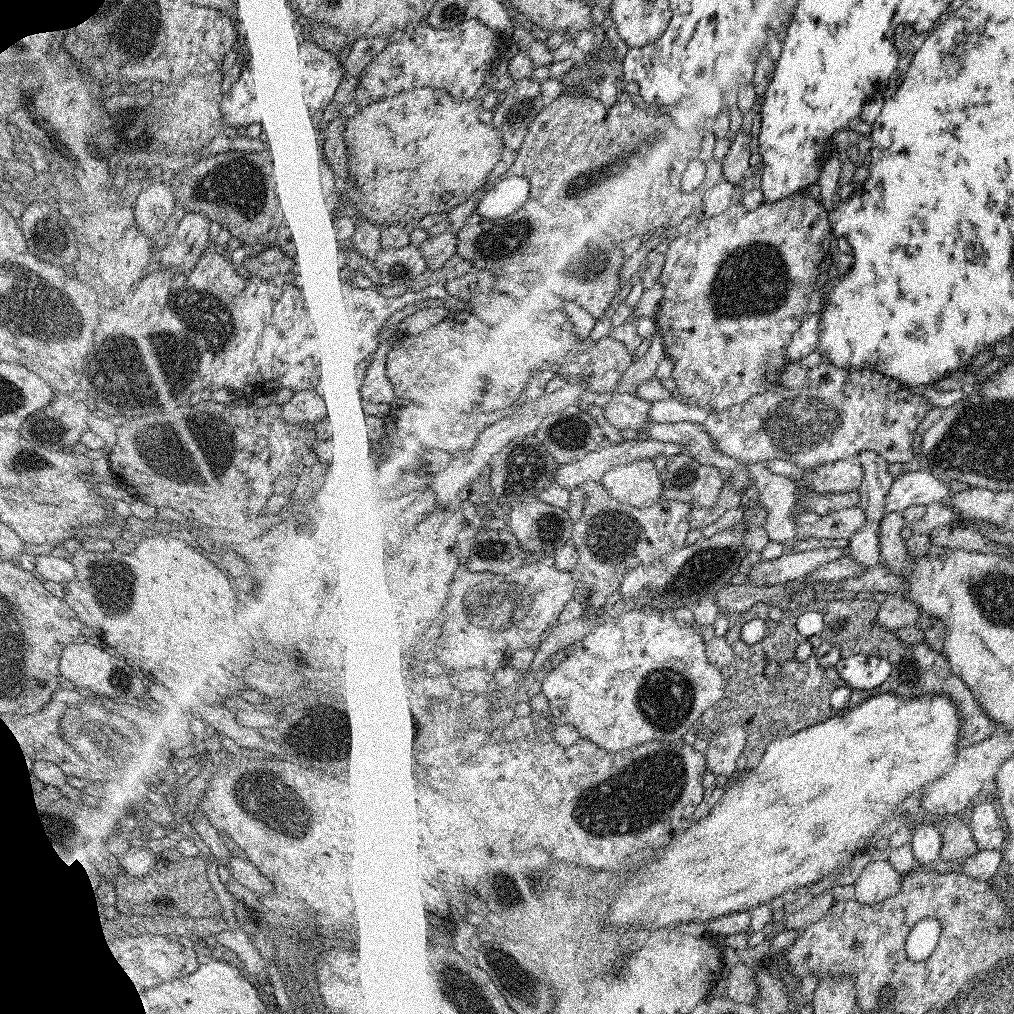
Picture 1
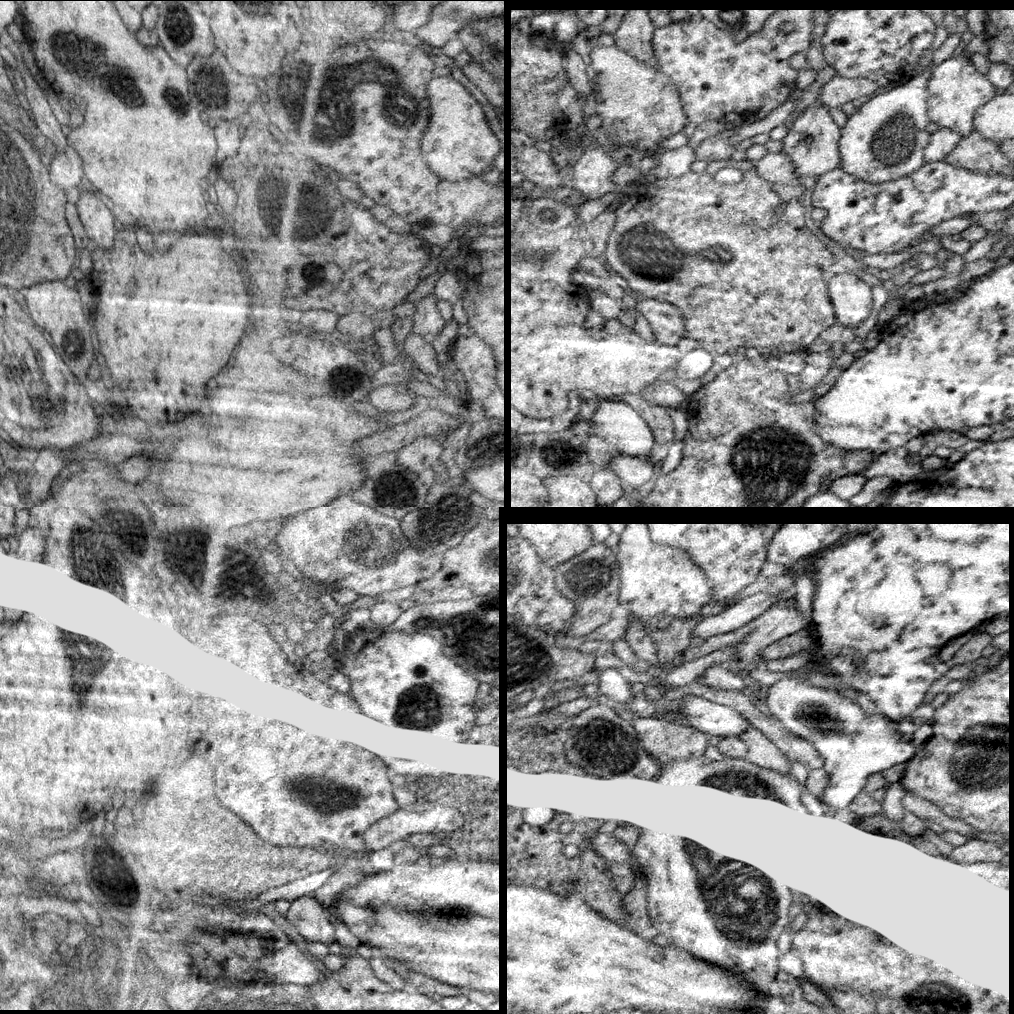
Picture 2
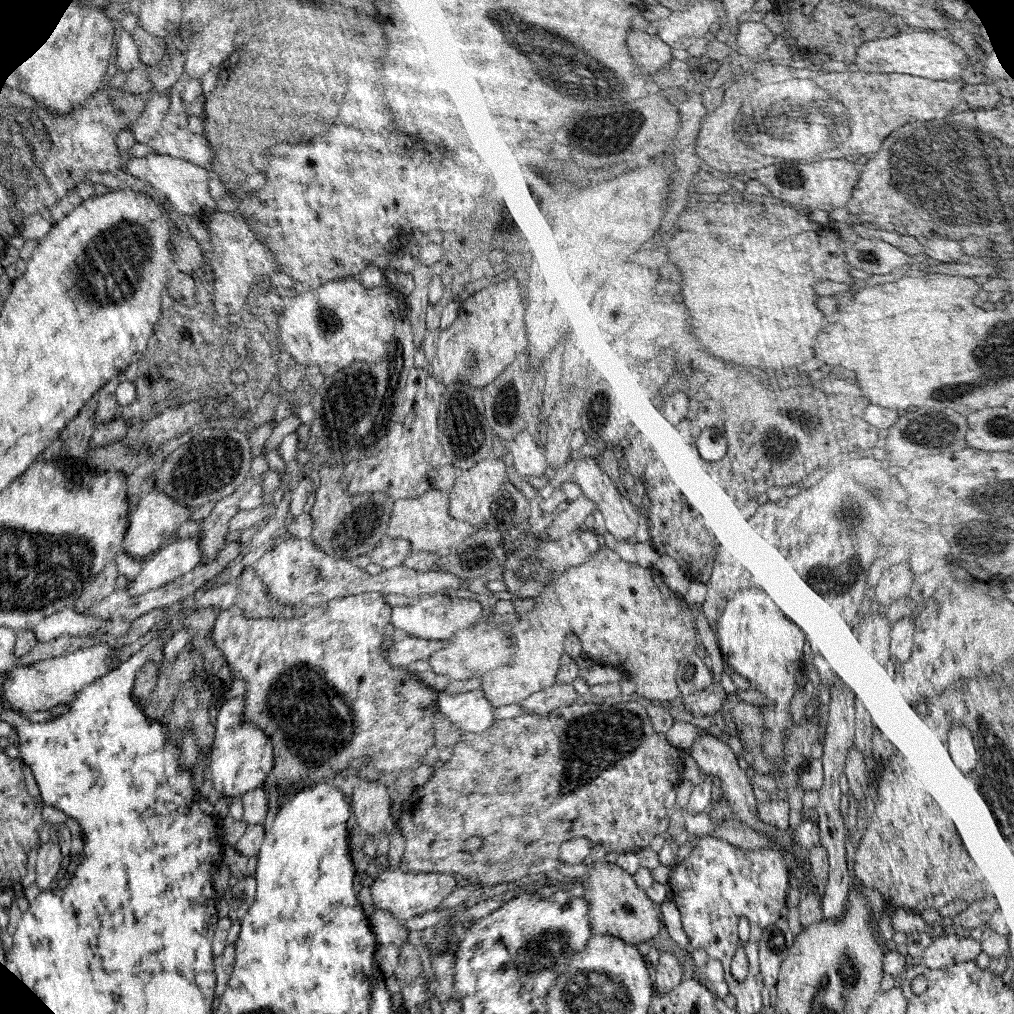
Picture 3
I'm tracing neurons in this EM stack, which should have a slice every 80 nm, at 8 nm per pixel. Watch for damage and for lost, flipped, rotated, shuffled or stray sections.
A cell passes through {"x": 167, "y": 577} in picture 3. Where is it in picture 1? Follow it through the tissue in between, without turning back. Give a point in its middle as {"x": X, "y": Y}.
{"x": 919, "y": 486}

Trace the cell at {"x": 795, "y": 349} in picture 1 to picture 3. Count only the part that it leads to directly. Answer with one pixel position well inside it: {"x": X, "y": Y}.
{"x": 241, "y": 760}

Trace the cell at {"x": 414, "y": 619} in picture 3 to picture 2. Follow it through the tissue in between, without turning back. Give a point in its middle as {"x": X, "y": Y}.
{"x": 615, "y": 420}

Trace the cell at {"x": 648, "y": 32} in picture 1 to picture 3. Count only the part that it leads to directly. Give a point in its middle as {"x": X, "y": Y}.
{"x": 602, "y": 997}

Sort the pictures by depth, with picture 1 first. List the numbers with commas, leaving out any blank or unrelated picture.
1, 2, 3

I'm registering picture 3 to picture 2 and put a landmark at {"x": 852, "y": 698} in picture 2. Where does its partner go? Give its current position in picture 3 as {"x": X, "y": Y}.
{"x": 74, "y": 707}

